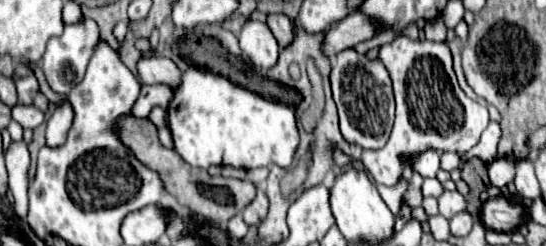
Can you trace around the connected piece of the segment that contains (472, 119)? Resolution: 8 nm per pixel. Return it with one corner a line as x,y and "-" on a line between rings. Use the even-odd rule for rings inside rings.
399,35
393,43
379,47
379,59
389,71
395,103
397,103
391,137
383,149
377,151
363,149
357,159
353,155
343,153
341,149
333,151
333,161
337,167
345,167
355,161
361,161
365,169
371,173
375,183
393,187
401,179
401,171
403,171
403,165
399,161
401,155
423,153
427,149
439,153
441,151
465,153
479,141
481,133
489,123
489,113
487,107
469,99
459,87
453,71
453,57
447,43
411,41
409,37

